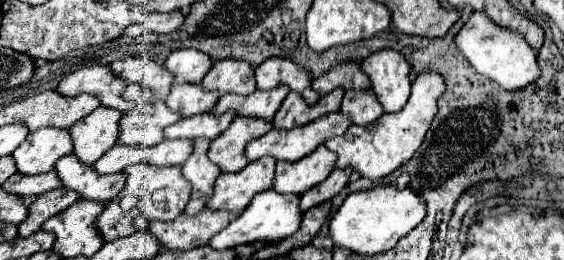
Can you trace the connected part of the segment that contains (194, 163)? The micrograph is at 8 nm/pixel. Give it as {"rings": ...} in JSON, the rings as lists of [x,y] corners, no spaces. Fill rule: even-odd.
{"rings":[[[196,139],[192,155],[182,165],[184,177],[192,183],[192,197],[186,205],[188,215],[196,215],[206,207],[214,191],[214,181],[222,173],[216,163],[210,163],[206,155],[208,147],[210,147],[210,139]]]}

